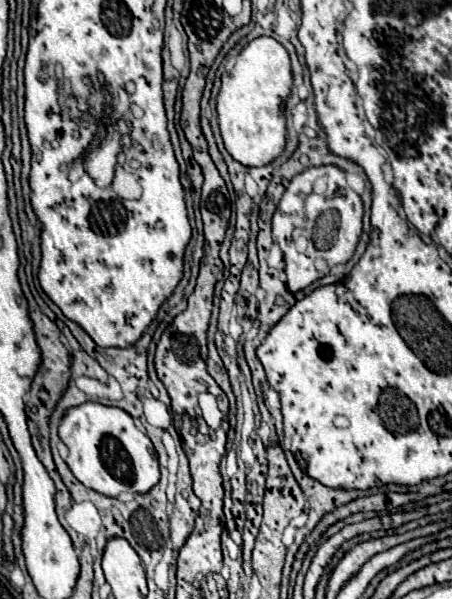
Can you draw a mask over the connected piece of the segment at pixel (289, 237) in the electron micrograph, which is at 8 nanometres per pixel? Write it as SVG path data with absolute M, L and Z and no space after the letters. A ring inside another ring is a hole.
M332 165L310 167L308 171L296 175L290 181L288 189L284 191L284 195L282 195L282 199L276 207L276 213L272 217L272 235L274 235L274 241L280 245L280 249L284 253L284 263L286 263L284 273L286 273L288 291L292 291L292 293L302 291L308 285L312 285L314 281L318 281L320 277L328 275L334 265L346 263L356 251L360 233L362 233L362 201L348 187L346 177L338 167L332 167ZM318 259L326 263L324 271L318 269L318 265L316 265Z

